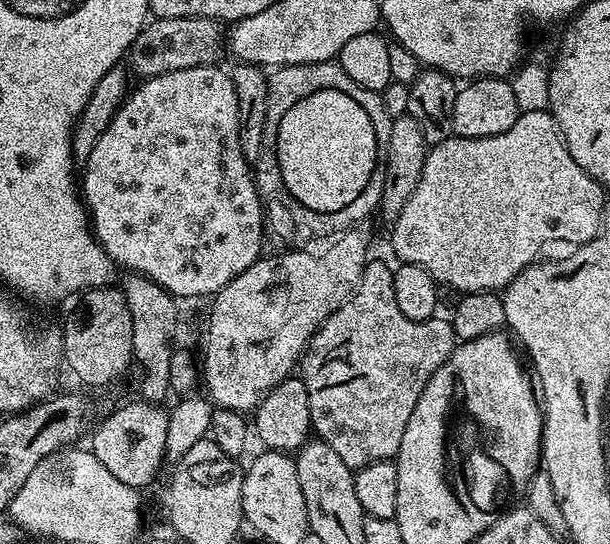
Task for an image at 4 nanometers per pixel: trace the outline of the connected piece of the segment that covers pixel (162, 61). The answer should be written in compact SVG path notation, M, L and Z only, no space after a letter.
M152 18L144 27L143 32L135 38L129 52L131 59L130 70L136 71L139 77L150 77L153 75L164 75L177 69L193 69L194 67L209 67L220 62L223 51L225 55L225 27L218 19L156 19Z

